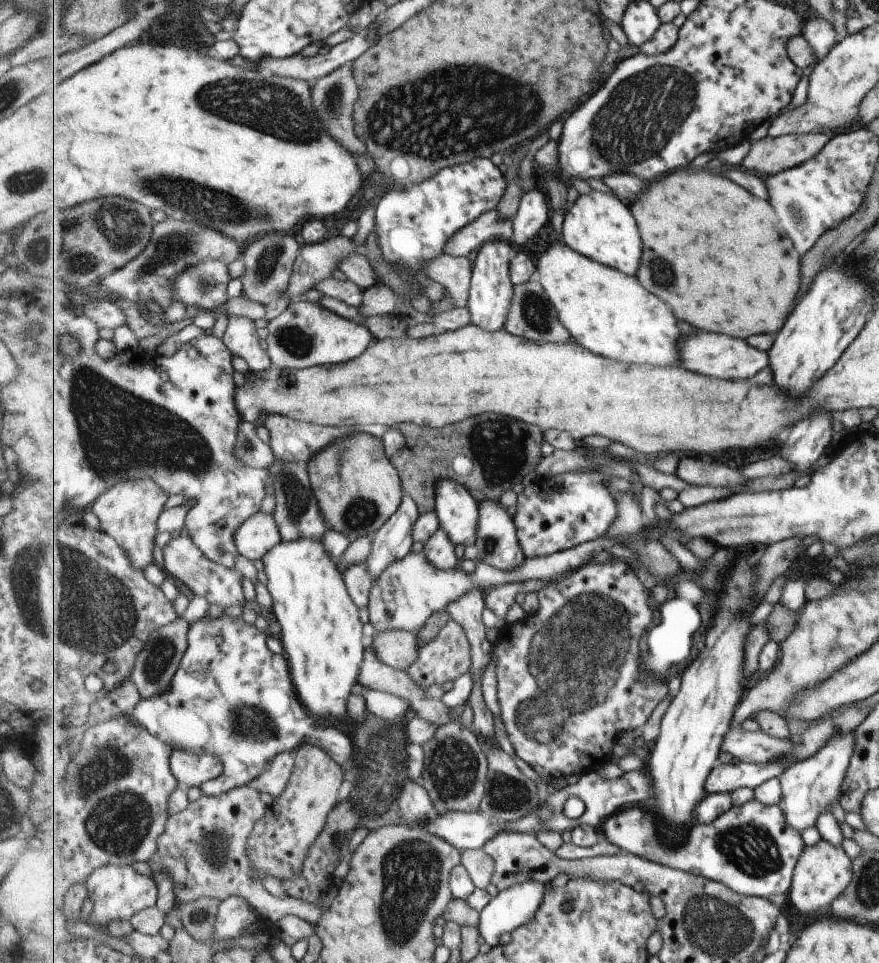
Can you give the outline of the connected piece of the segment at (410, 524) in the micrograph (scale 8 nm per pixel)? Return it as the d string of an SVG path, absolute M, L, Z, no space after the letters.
M405 494L398 512L374 534L374 545L367 560L374 582L391 563L411 552L414 526L420 516L417 501L411 495Z

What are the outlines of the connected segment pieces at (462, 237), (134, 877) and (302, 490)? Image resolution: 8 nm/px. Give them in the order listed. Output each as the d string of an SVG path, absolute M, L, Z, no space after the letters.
M493 209L458 230L444 246L444 254L473 258L486 242L493 239L509 240L513 236L513 219L504 219L497 209Z
M107 865L94 870L85 880L88 886L89 902L92 902L92 921L104 927L107 922L121 918L131 920L143 909L157 904L157 884L150 876L139 874L131 865Z
M275 459L273 464L268 466L268 470L271 473L276 503L272 515L278 524L282 539L290 541L299 537L307 537L322 541L328 526L322 519L318 498L315 498L315 494L313 494L314 488L307 466L303 466L297 461Z

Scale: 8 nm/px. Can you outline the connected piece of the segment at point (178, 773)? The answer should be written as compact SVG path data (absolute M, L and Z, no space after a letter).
M174 750L170 758L173 774L186 791L193 786L201 787L206 782L223 774L224 764L210 754L193 754L191 751Z

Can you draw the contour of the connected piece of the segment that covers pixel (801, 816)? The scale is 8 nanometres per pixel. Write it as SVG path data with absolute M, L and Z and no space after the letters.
M833 733L817 750L811 758L789 767L781 776L783 787L783 800L779 805L786 812L791 826L800 831L806 826L815 824L820 812L828 811L827 806L841 794L841 784L845 780L846 768L853 754L855 742L854 734Z

